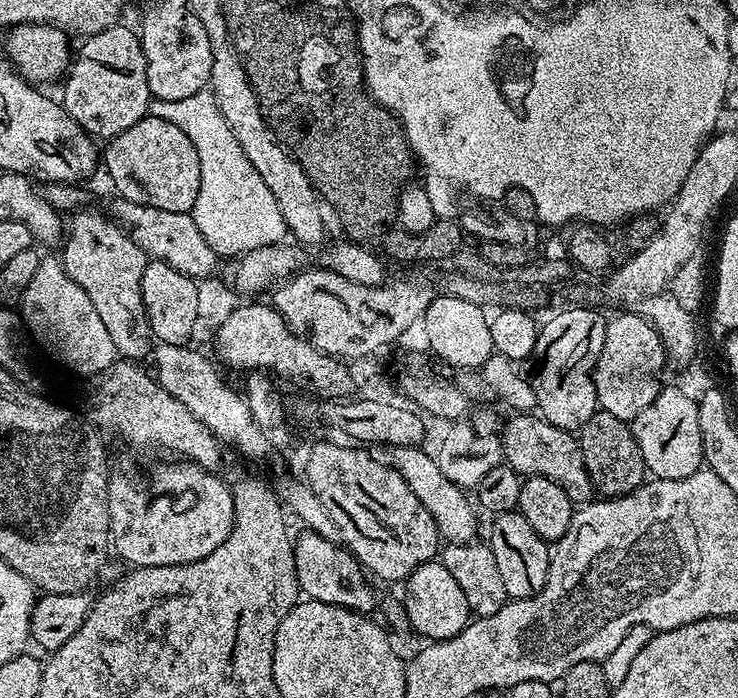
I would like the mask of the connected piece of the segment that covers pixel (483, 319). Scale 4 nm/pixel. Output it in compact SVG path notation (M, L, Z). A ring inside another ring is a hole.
M447 294L433 295L422 319L428 348L440 360L445 360L452 370L462 368L483 369L494 351L490 338L489 313L473 302Z

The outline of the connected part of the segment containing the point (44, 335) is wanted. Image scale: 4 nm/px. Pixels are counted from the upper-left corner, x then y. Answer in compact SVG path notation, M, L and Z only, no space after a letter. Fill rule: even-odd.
M41 259L38 274L30 278L30 286L26 286L19 297L18 308L27 331L33 337L36 335L46 347L53 348L66 367L81 372L85 378L91 378L116 363L116 347L110 342L110 334L106 334L106 326L102 326L102 318L98 318L98 310L94 310L94 302L90 302L86 290L66 274L59 259Z

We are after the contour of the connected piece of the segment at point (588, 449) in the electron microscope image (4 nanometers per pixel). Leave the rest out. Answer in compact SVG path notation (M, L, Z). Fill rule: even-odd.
M597 410L582 426L578 433L582 462L586 462L586 470L590 474L593 489L601 497L611 498L625 496L645 483L646 469L642 450L638 450L638 442L632 433L632 425L622 418L614 418L614 414Z

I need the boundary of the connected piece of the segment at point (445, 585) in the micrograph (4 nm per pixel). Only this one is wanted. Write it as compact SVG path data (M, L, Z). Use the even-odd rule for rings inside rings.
M435 560L416 567L404 581L403 588L402 607L405 619L420 635L424 636L423 639L430 642L449 640L456 637L470 623L472 615L466 594L441 561Z

